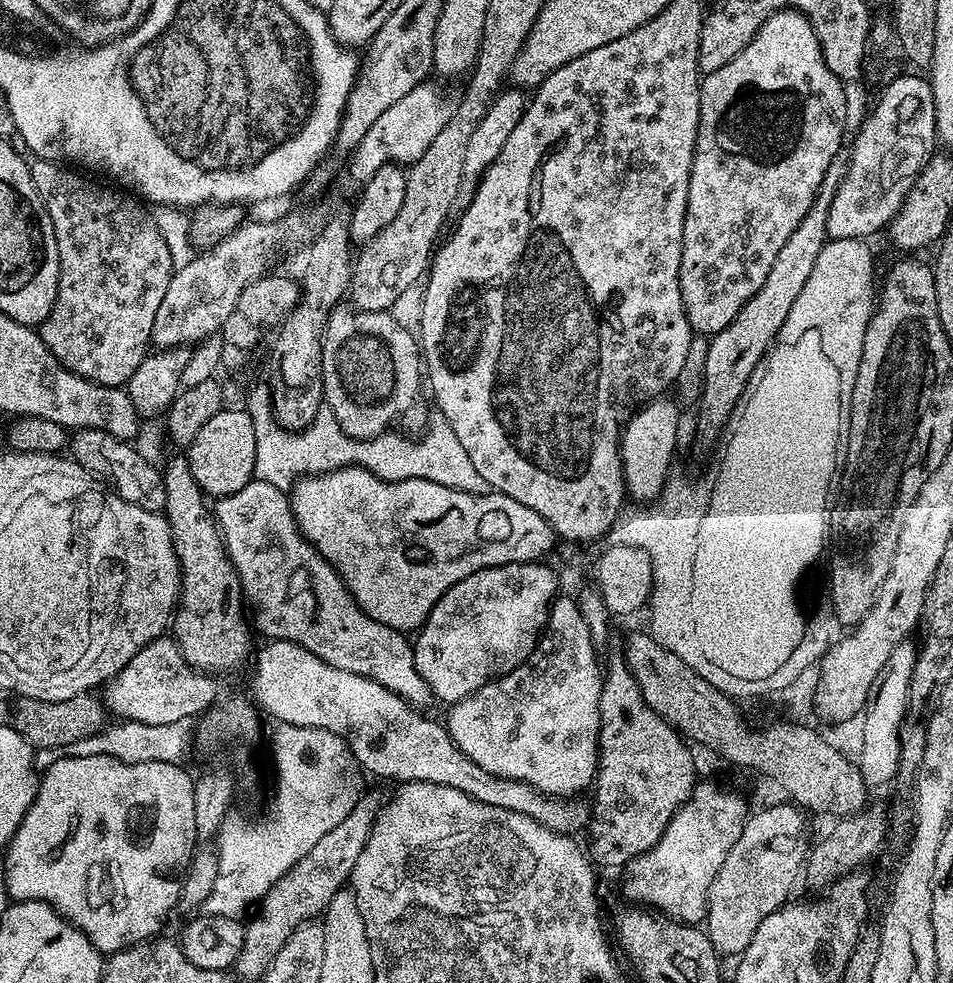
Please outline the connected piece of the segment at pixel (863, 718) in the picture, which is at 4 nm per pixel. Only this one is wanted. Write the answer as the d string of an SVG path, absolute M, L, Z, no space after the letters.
M911 639L903 640L886 658L885 665L874 678L864 711L860 715L860 754L856 765L864 783L869 788L888 785L895 779L898 768L899 739L902 718L905 717L906 701L909 698L910 677L917 662L919 647Z

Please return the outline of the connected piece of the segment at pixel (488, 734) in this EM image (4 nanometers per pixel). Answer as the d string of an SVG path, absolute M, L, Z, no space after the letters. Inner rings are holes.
M561 595L553 600L551 608L548 609L548 622L542 633L542 647L529 654L528 659L523 660L512 672L507 672L504 676L497 676L496 679L481 686L478 691L465 698L465 700L455 701L449 707L452 709L448 712L446 727L450 738L458 746L458 750L462 750L462 754L466 754L466 758L470 758L478 766L482 766L482 770L486 770L498 778L510 778L518 782L526 782L547 796L576 798L581 795L580 791L584 787L587 789L596 779L598 757L600 755L600 711L598 710L598 702L600 701L602 668L601 665L600 668L596 665L598 648L597 645L592 643L590 629L586 626L586 618L582 618L582 610L579 603L573 597L571 600L570 597L563 596Z

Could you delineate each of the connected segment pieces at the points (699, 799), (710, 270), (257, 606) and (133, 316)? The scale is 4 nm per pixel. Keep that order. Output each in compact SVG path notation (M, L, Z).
M697 783L692 791L692 797L670 818L662 838L650 849L638 854L631 862L624 865L622 875L624 881L620 888L624 891L623 898L633 905L655 910L671 920L683 921L685 924L699 925L708 913L708 895L715 875L722 867L722 862L742 834L745 820L750 815L749 805L736 792L723 788L720 784Z
M784 8L780 12L776 12L772 16L767 16L762 22L762 26L758 30L758 34L754 34L754 38L738 55L730 62L726 62L726 66L722 66L722 70L714 70L707 73L703 77L700 85L700 125L698 126L698 138L696 139L696 153L694 154L694 162L690 170L690 190L686 198L686 218L682 226L682 262L678 270L678 282L682 290L682 302L686 310L686 318L690 322L693 333L704 335L704 338L711 338L717 332L721 332L726 326L730 326L730 322L734 322L734 314L738 314L738 310L742 310L742 306L746 306L746 302L750 302L750 298L754 298L754 294L758 294L758 290L762 290L762 282L766 282L766 274L770 274L770 266L774 266L774 258L778 258L778 250L782 250L782 246L786 243L786 238L790 238L790 234L794 234L794 230L798 230L798 222L802 222L802 218L806 218L806 212L810 210L810 206L814 202L816 192L822 184L822 180L826 175L827 167L830 166L831 160L841 155L842 147L846 144L846 94L844 93L845 81L839 80L837 76L830 70L830 66L826 64L826 58L822 54L822 46L818 42L818 34L814 32L814 26L808 21L801 12L794 11L793 8Z
M253 478L246 486L242 486L242 490L238 490L229 496L219 497L214 504L214 515L217 524L220 526L220 534L224 537L224 549L227 550L230 562L240 579L240 591L246 601L247 607L250 609L251 623L259 635L261 632L262 635L268 636L264 638L267 638L269 641L289 640L306 650L310 650L310 654L318 654L318 658L322 658L322 662L326 662L338 670L350 670L350 674L368 676L374 682L386 686L386 690L390 690L394 694L401 696L402 699L417 710L427 709L427 704L430 702L433 703L434 697L430 686L426 686L422 674L418 674L418 670L416 669L414 654L412 653L413 645L410 643L409 637L390 626L382 626L382 622L374 622L374 618L370 618L356 605L356 600L350 594L348 587L345 586L344 580L332 569L332 563L326 558L322 558L320 551L313 544L310 544L306 537L300 533L300 528L296 525L296 519L292 513L292 501L285 489L278 486L270 486L270 482L262 482Z
M36 158L30 167L38 198L42 198L50 214L60 255L60 285L56 300L51 314L38 328L42 342L46 342L58 362L74 374L107 388L127 385L134 370L138 370L144 357L149 355L154 314L158 314L158 306L162 306L162 298L166 298L166 286L170 286L174 271L162 231L155 224L153 213L139 199L115 187L103 188L79 176L84 175L79 171L54 160Z

